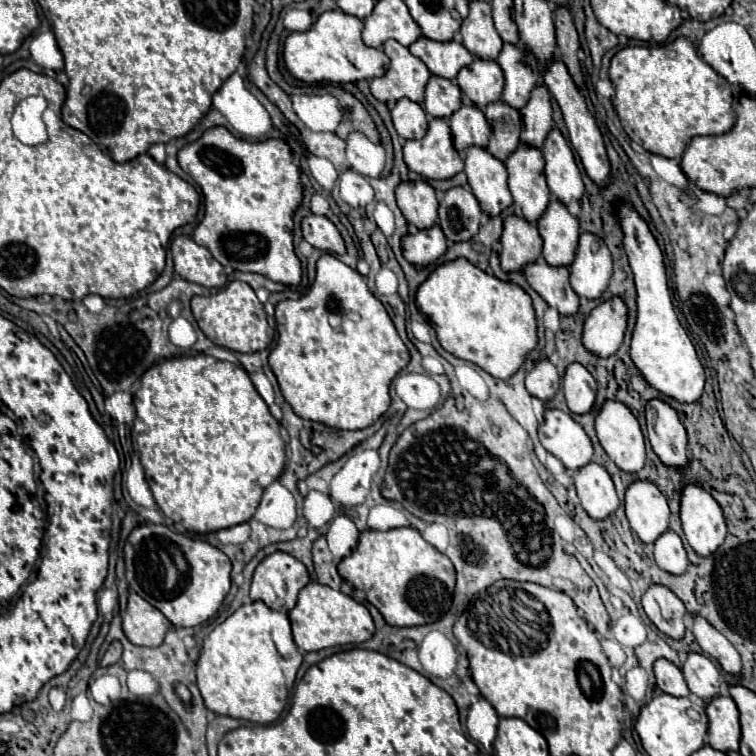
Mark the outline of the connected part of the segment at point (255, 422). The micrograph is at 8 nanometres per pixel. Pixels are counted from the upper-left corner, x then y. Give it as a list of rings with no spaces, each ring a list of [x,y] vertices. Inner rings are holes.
[[[207,354],[169,358],[143,374],[141,386],[133,394],[133,404],[136,418],[132,434],[136,436],[145,478],[151,492],[155,492],[159,510],[169,520],[181,524],[185,530],[209,534],[215,528],[247,522],[255,514],[263,490],[277,480],[285,466],[285,442],[279,434],[279,422],[271,416],[249,374],[239,364]]]

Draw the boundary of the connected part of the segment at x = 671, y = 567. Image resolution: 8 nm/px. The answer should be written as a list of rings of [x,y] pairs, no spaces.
[[[671,528],[665,530],[657,540],[655,540],[655,560],[657,564],[671,572],[671,574],[681,574],[687,568],[687,552],[683,548],[683,542],[679,534],[675,534]]]

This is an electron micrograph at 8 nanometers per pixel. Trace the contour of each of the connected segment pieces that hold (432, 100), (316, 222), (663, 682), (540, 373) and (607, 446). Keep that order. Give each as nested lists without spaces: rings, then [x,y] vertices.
[[[431,76],[425,88],[425,100],[423,108],[429,116],[441,116],[449,118],[461,104],[461,88],[447,78],[441,76]]]
[[[311,214],[303,220],[301,228],[303,228],[303,238],[313,248],[329,252],[329,254],[337,254],[337,256],[345,254],[345,242],[329,218]]]
[[[657,658],[655,662],[655,678],[659,690],[671,694],[671,696],[689,696],[689,688],[685,684],[683,672],[667,658]]]
[[[547,358],[537,360],[535,366],[525,376],[525,386],[529,394],[537,396],[539,400],[549,400],[557,392],[559,382],[561,378],[557,374],[557,368]]]
[[[605,400],[595,416],[599,444],[625,472],[639,472],[645,464],[645,438],[635,414],[619,400]]]

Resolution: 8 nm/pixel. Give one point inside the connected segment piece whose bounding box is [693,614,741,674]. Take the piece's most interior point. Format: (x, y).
(712, 641)

